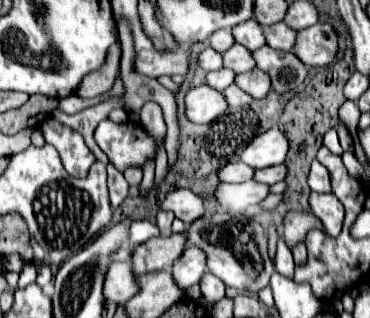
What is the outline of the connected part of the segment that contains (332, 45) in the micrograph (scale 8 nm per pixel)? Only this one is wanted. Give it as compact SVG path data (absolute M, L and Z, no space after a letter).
M316 23L296 33L296 43L292 53L306 67L326 67L334 61L338 51L338 33L334 27Z

